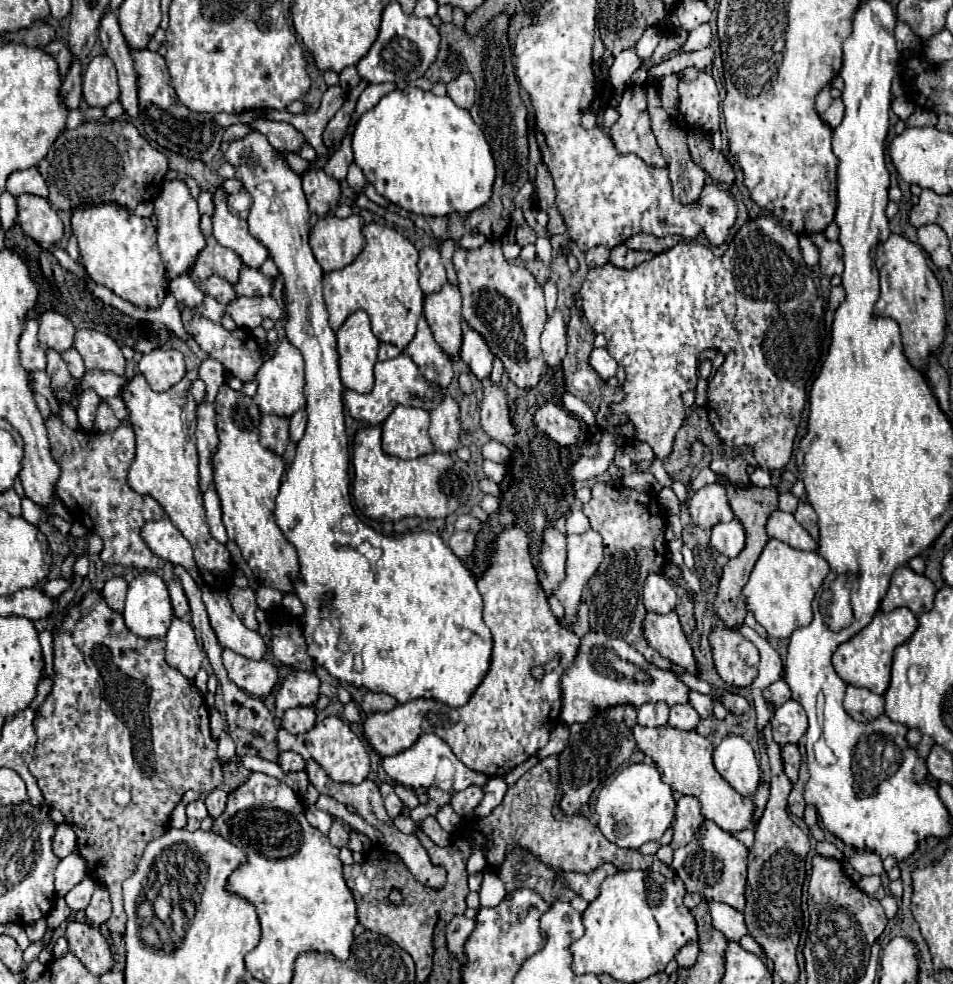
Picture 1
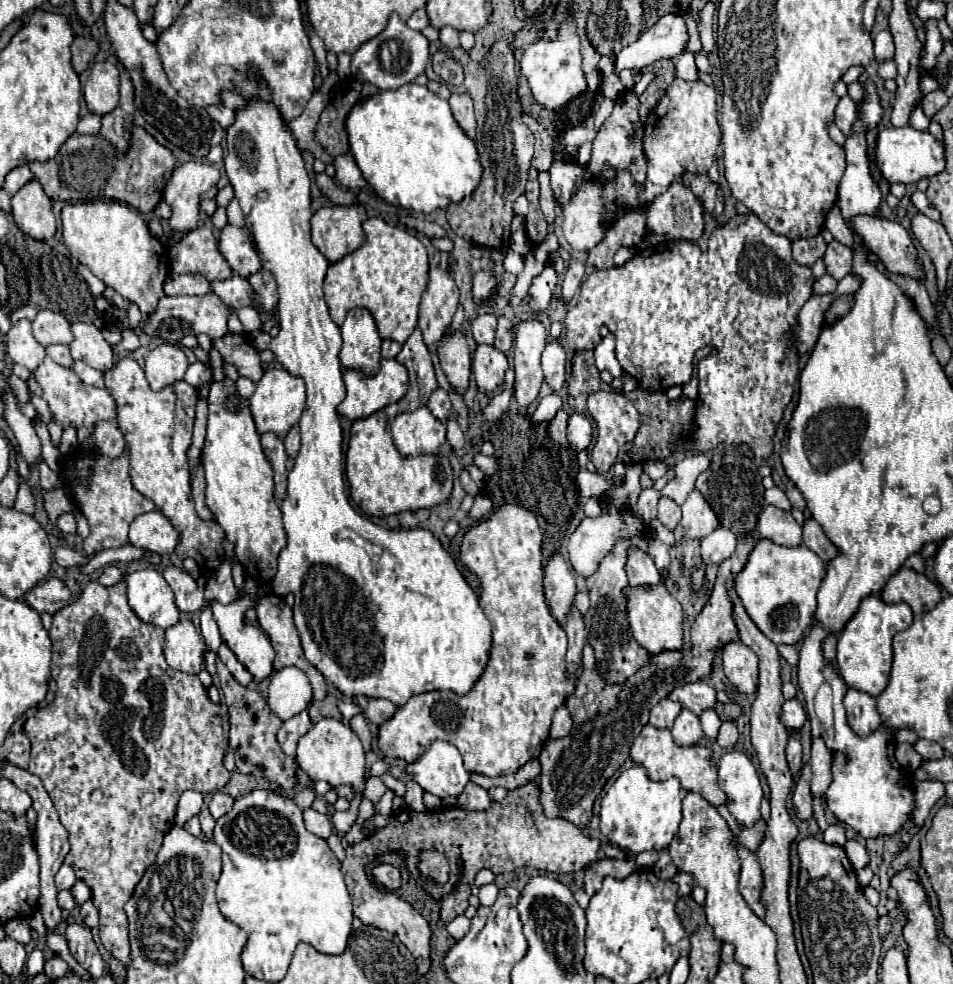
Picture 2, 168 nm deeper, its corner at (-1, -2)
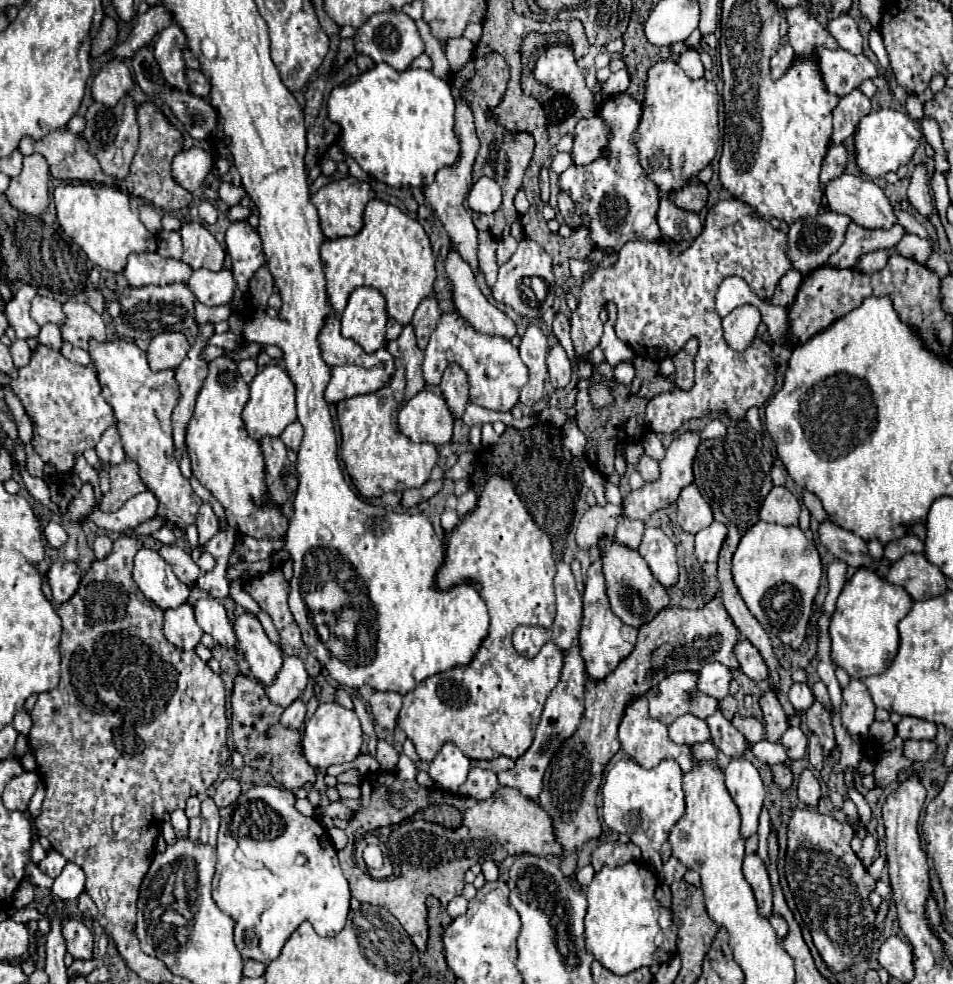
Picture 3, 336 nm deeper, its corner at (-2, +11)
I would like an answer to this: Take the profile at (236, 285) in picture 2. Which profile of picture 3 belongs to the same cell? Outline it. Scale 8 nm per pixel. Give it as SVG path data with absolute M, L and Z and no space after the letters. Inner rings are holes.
M196 269L188 279L188 287L194 297L204 305L226 305L236 289L232 271L222 269L218 273L208 269Z

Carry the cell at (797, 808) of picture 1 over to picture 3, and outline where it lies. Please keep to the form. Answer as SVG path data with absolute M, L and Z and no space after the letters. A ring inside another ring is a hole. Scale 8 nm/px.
M804 769L802 775L800 775L800 781L798 781L798 799L816 809L818 807L818 801L820 801L820 783L818 779L812 775L810 769Z

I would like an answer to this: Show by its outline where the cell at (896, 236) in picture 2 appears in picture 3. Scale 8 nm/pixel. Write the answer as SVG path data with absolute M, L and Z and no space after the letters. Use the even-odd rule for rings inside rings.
M842 173L842 175L834 177L832 181L828 181L824 195L826 195L828 207L832 211L848 215L854 223L858 223L866 229L888 229L890 225L896 223L896 217L892 213L892 205L888 201L888 197L884 195L884 191L876 183L872 183L870 179L864 179L860 175Z

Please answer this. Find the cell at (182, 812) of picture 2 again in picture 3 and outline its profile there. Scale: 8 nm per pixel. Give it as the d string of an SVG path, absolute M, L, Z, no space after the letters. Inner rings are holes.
M176 809L176 811L170 813L170 823L174 827L176 837L180 837L180 839L188 837L188 817L186 817L186 813L182 809Z

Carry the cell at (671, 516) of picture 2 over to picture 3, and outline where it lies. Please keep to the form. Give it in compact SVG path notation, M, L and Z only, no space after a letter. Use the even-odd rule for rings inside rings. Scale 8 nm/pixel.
M646 453L638 459L636 469L638 469L638 473L644 477L644 481L654 481L654 477L658 477L658 473L660 473L658 461L652 459L652 457L648 457Z

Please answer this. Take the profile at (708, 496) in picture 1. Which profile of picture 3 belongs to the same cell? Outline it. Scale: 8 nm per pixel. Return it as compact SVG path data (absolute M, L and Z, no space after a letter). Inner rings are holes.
M694 485L682 489L678 497L678 525L686 533L698 533L712 523L712 509Z

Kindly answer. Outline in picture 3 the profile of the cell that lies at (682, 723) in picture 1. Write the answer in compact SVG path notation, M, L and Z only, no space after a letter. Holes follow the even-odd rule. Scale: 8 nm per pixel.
M682 715L668 727L668 735L674 743L692 745L692 743L708 741L710 729L708 729L706 721L694 717L694 715Z

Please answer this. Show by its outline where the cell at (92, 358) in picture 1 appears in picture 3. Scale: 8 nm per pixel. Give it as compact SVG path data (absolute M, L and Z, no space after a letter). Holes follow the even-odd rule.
M70 299L62 305L62 309L66 313L66 321L60 327L64 341L80 349L88 349L88 339L106 341L106 325L100 313L96 313L88 303Z

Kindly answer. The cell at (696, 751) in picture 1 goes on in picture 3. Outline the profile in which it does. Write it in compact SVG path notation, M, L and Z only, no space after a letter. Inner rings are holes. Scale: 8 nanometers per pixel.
M634 697L626 709L624 709L624 715L622 715L622 721L620 721L620 727L618 727L618 739L620 739L620 749L630 757L634 759L638 765L646 767L646 769L652 769L656 767L662 759L674 759L684 773L688 773L692 767L694 767L694 757L692 757L692 751L690 747L686 745L676 745L668 739L668 729L666 725L662 725L660 721L650 721L650 713L648 713L648 701L646 697Z

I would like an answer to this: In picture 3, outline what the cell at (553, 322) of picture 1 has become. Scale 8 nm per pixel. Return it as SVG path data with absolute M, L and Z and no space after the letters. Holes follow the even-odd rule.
M560 343L554 345L548 353L548 373L550 373L550 383L554 389L564 389L570 383L572 367Z

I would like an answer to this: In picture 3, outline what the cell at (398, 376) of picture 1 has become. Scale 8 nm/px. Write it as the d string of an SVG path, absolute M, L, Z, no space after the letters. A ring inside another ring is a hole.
M330 315L324 321L324 327L318 335L318 343L322 349L322 357L326 361L326 365L332 371L332 379L326 387L324 399L328 403L338 403L342 399L350 399L354 395L362 395L362 393L374 393L378 389L384 387L384 383L392 377L394 373L394 359L386 349L380 349L372 355L366 355L364 349L354 341L354 339L346 339L340 333L340 317L338 315Z

